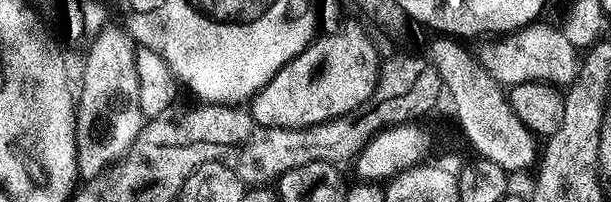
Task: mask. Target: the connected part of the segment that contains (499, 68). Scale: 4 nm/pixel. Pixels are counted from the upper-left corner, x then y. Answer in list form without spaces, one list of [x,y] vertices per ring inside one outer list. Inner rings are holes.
[[[540,25],[525,26],[523,30],[481,41],[478,51],[481,68],[505,88],[523,82],[567,84],[574,81],[578,69],[578,50],[566,40],[559,25]]]

